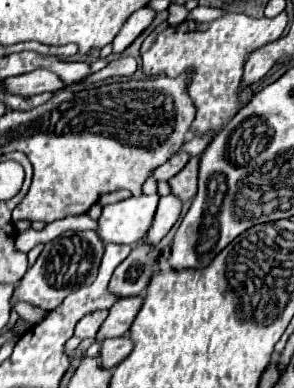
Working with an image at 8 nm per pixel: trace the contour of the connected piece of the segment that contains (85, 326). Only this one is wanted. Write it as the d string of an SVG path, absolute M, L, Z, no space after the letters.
M104 310L94 312L94 314L88 314L88 318L82 318L78 322L76 336L82 338L82 340L84 338L96 338L96 334L98 334L98 330L100 330L100 326L102 326L102 322L104 322L106 316L108 316L108 312L104 312Z

